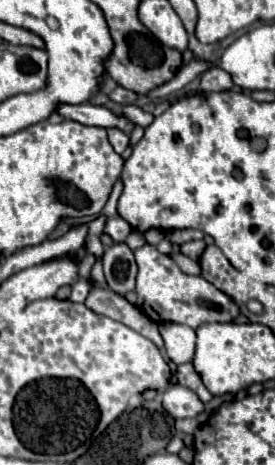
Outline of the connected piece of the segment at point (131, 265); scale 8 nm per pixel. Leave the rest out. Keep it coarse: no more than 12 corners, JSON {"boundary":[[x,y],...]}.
{"boundary":[[126,244],[102,256],[106,284],[126,296],[134,290],[136,260]]}

